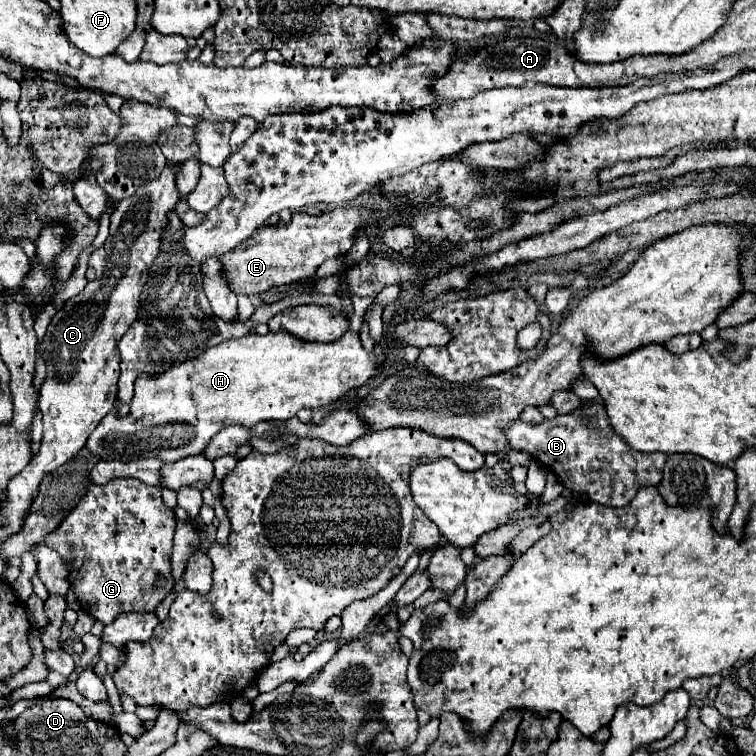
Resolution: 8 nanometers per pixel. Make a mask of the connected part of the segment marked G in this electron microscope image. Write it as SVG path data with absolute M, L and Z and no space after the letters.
M120 477L104 485L90 483L80 503L44 539L68 569L70 587L80 609L102 625L126 611L154 611L172 591L170 551L176 517L164 505L160 489Z

